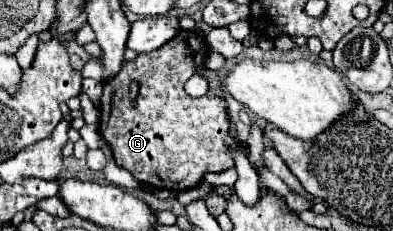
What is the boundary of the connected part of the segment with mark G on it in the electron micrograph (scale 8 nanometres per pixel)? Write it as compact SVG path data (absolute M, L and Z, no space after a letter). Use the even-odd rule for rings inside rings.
M181 29L171 41L167 41L163 47L159 47L157 51L151 51L151 53L143 53L143 55L137 55L137 59L133 59L133 61L125 61L123 63L123 67L121 67L121 71L115 75L115 77L111 77L111 79L107 79L105 83L103 83L103 95L101 95L101 107L99 107L99 111L101 111L101 121L99 121L99 131L101 131L101 135L103 135L103 139L111 145L111 149L113 149L113 155L115 155L115 163L119 165L119 167L123 167L123 169L127 169L139 183L145 183L147 187L151 187L151 189L167 189L167 191L173 191L173 193L181 193L181 191L187 191L187 189L191 189L191 187L197 187L197 185L201 185L203 183L203 175L205 173L221 173L221 171L227 171L227 169L231 169L231 167L235 167L235 161L233 161L233 157L231 157L231 153L227 153L227 151L231 151L231 147L233 145L237 145L239 147L239 151L241 153L245 153L245 149L243 149L243 145L235 139L235 137L231 137L229 135L229 119L227 119L227 101L225 101L225 93L223 93L223 87L221 87L221 77L219 77L219 73L217 71L211 71L211 69L207 69L205 67L205 59L207 59L207 55L209 55L209 47L207 47L207 43L205 43L205 37L199 33L199 31L185 31L185 29ZM191 75L201 75L201 77L207 77L207 81L209 81L209 91L207 91L207 95L203 95L201 99L191 99L185 91L183 91L183 85L185 85L185 81L191 77ZM131 81L139 81L139 95L137 95L137 99L131 99L131 95L129 95L129 91L131 91Z

